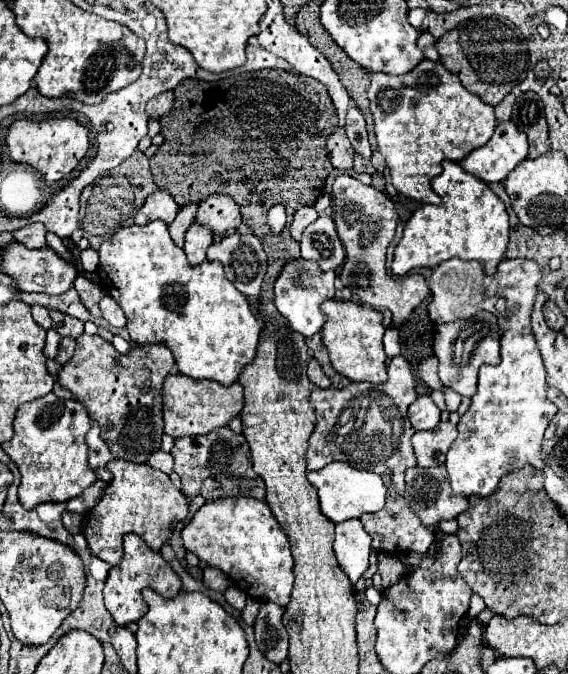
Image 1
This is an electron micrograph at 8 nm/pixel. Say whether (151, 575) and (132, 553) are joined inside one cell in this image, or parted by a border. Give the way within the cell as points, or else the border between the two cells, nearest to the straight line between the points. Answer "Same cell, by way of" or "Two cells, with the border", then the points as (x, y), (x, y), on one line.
Same cell, by way of (140, 565)

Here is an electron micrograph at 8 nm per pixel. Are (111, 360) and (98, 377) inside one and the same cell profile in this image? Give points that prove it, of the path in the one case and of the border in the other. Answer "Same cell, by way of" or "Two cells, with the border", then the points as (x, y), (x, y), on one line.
Same cell, by way of (108, 370)

